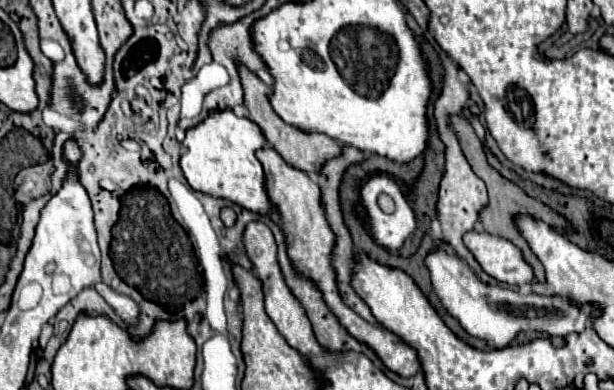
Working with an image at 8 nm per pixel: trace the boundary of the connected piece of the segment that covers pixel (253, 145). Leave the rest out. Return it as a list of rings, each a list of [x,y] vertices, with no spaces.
[[[212,110],[200,124],[186,130],[180,144],[186,148],[180,156],[180,168],[192,190],[230,200],[258,214],[268,214],[272,210],[264,190],[262,164],[254,156],[258,148],[266,146],[266,138],[254,122],[238,118],[232,110]]]

